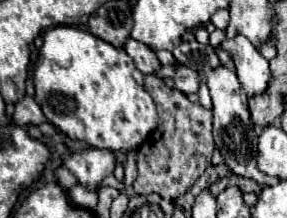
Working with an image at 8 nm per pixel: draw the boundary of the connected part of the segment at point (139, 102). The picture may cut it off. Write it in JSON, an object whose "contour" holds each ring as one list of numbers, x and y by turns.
{"contour":[[55,26,45,32,45,40,39,50,33,76,35,100,53,126,61,128,71,140,79,140,95,148,109,148,115,152,129,152,131,148,139,146,157,126,155,104,145,90,143,80,145,74,135,66,135,62,125,50,117,50,115,46,93,36,91,32,75,26]]}

